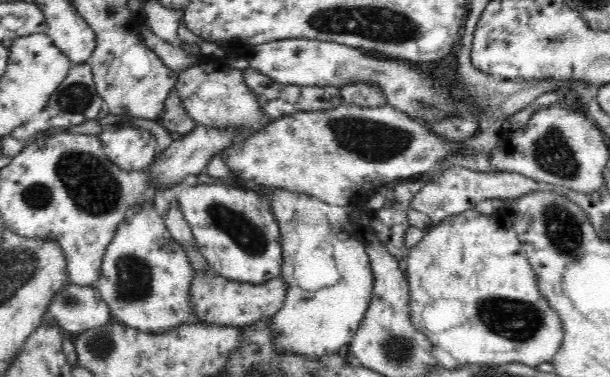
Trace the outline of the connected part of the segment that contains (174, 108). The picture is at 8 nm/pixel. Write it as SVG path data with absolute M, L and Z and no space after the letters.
M174 89L171 90L169 97L165 100L165 112L161 114L157 122L175 137L190 134L197 126L188 116L179 95L177 95L177 91Z

